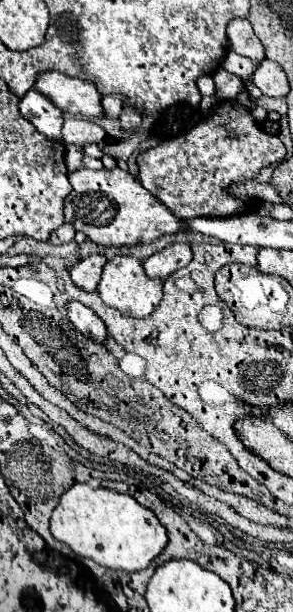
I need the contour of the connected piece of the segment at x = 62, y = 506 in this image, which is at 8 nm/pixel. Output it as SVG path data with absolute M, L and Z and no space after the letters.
M73 484L61 496L51 516L51 534L55 540L67 544L77 556L123 572L145 570L167 544L167 532L149 508L127 494L91 488L89 484Z

